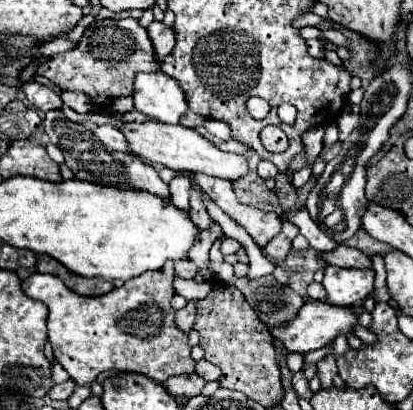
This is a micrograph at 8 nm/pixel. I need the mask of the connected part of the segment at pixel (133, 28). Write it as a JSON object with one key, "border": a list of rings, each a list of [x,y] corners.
{"border":[[[133,18],[103,20],[85,30],[79,46],[65,54],[55,54],[43,62],[37,72],[51,80],[61,90],[79,90],[93,100],[107,100],[129,96],[133,92],[133,78],[137,72],[157,72],[159,62],[153,54],[147,30]]]}

